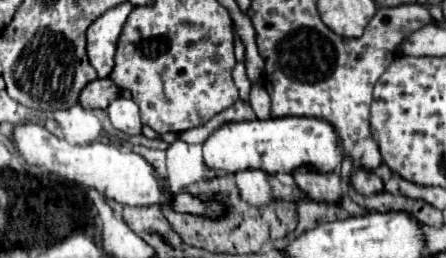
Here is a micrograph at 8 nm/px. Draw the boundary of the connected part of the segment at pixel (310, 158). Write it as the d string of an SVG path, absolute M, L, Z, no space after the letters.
M270 118L250 122L230 122L220 126L204 142L204 164L212 170L236 174L240 170L256 168L268 174L292 174L298 168L316 172L332 172L342 162L342 148L336 130L318 118Z

